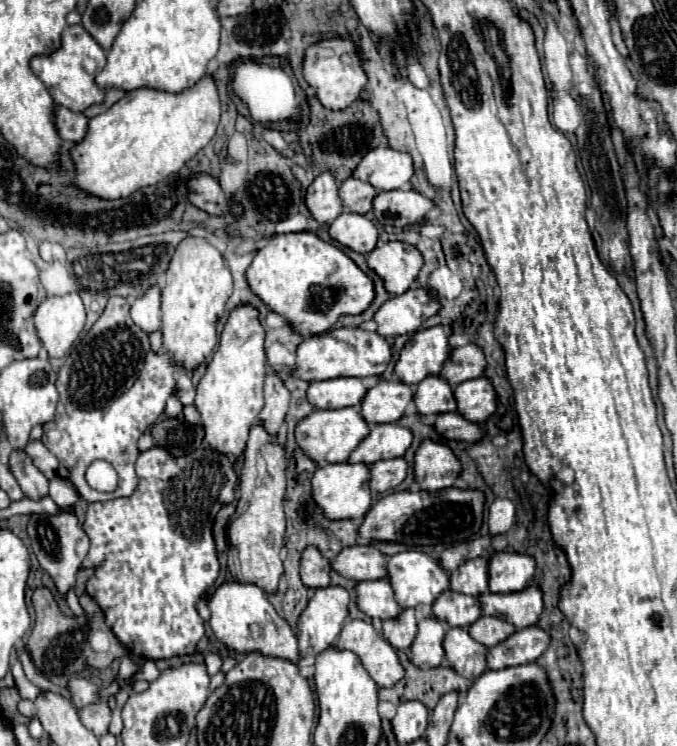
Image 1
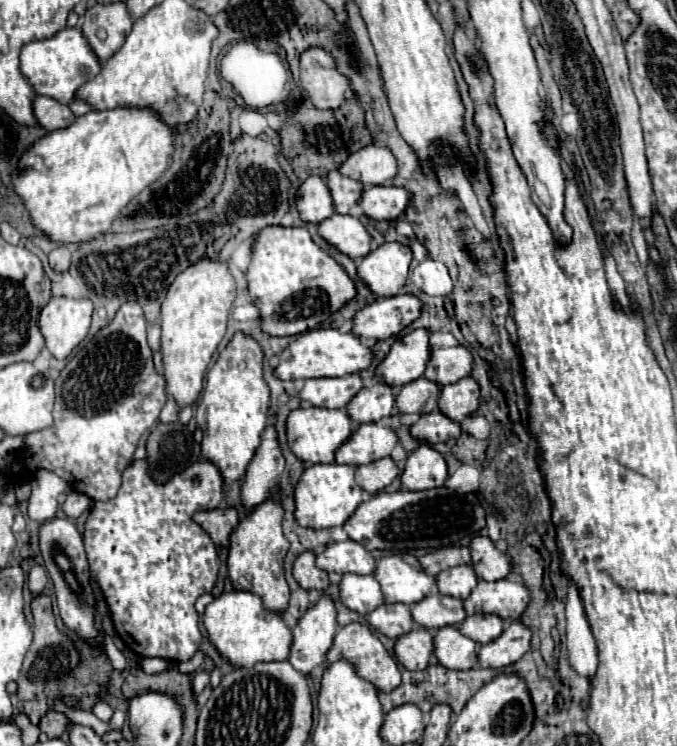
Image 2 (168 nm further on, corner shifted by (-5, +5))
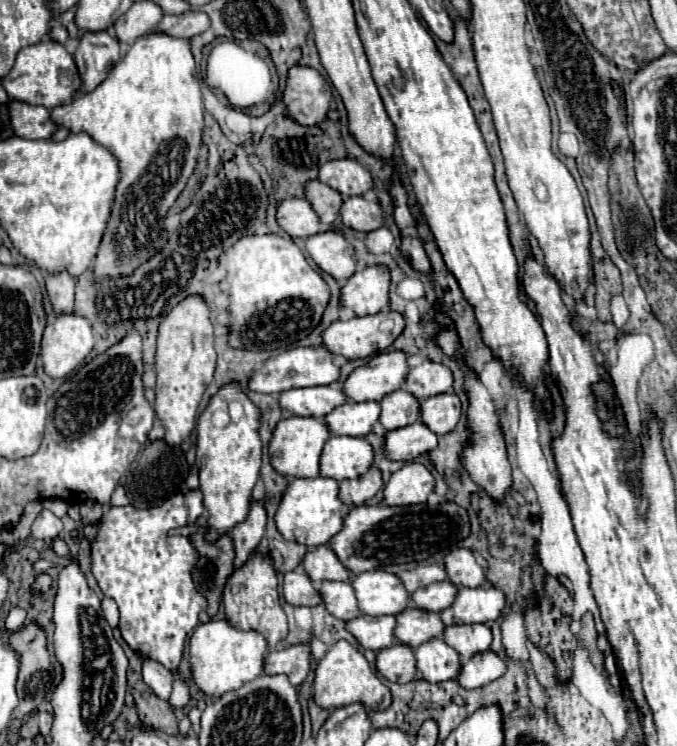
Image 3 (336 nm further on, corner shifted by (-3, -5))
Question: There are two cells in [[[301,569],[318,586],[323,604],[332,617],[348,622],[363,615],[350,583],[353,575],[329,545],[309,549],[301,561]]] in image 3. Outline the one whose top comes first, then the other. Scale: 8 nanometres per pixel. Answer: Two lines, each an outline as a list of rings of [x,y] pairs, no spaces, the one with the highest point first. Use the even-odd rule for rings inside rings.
[[[329,545],[309,549],[301,561],[301,569],[315,586],[324,581],[350,582],[353,578],[350,570],[340,562]]]
[[[324,581],[318,585],[318,589],[323,604],[332,617],[348,622],[363,615],[358,606],[355,590],[349,581]]]

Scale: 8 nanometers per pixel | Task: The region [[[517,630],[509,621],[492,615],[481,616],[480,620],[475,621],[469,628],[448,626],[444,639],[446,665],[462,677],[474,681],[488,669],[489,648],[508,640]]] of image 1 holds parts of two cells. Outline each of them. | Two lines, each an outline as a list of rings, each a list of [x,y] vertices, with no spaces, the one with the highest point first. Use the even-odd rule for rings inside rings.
[[[484,615],[480,620],[475,621],[468,630],[472,637],[476,638],[476,641],[480,641],[482,645],[495,647],[508,640],[508,637],[513,636],[518,629],[504,618]]]
[[[448,626],[444,648],[446,665],[466,679],[474,681],[488,669],[490,647],[476,641],[468,628]]]

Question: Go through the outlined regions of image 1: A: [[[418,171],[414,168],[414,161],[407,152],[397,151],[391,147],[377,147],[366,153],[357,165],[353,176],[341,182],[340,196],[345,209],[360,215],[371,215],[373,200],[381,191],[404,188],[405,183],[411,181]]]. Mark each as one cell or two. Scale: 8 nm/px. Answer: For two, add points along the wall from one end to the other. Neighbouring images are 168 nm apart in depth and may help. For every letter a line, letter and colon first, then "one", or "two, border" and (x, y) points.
A: two, border (353, 176), (370, 183), (379, 192)

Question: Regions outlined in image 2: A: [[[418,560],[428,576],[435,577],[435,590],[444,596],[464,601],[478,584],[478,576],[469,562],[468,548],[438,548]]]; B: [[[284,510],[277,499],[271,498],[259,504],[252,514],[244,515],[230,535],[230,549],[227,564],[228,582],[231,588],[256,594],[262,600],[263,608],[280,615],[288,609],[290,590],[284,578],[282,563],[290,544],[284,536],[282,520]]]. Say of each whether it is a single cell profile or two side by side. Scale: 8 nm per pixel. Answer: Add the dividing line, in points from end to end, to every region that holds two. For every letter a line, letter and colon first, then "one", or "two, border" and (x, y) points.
A: two, border (468, 564), (448, 567), (435, 577)
B: one

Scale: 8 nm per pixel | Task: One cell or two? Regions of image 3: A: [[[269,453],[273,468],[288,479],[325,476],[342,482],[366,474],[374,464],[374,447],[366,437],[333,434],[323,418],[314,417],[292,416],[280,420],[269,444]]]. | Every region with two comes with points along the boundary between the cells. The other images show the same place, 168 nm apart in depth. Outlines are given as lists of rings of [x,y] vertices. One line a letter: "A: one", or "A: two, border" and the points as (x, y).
A: two, border (331, 433), (320, 454), (320, 475)

